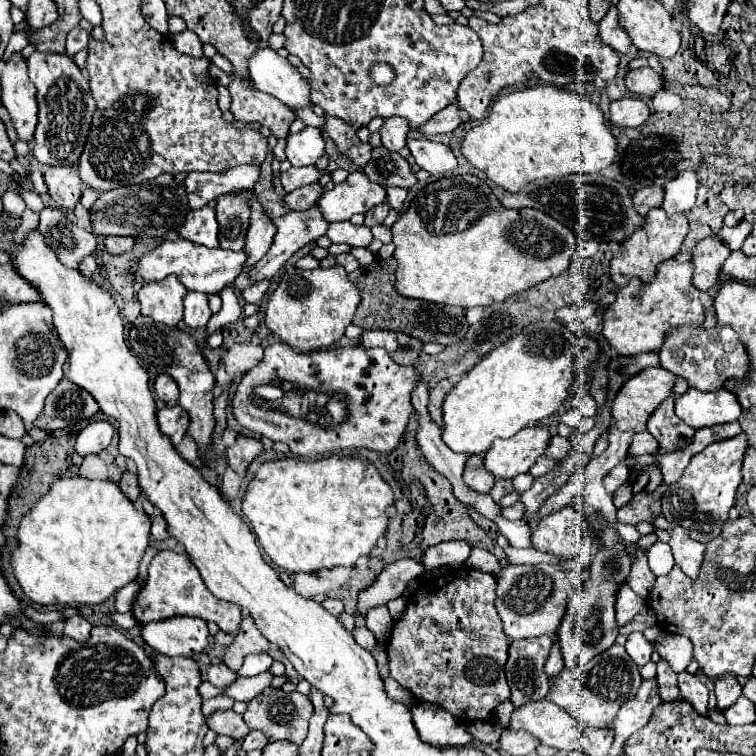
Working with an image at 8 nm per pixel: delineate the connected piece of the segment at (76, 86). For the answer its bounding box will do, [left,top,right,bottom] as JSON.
[27,51,97,167]

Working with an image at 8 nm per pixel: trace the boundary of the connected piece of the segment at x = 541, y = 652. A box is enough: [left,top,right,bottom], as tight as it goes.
[505,635,553,709]

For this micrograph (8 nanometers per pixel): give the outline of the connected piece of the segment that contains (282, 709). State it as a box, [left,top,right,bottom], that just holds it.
[243,686,313,745]

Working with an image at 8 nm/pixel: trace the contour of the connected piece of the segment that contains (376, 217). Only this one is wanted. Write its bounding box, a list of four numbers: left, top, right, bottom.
[365,203,391,227]

